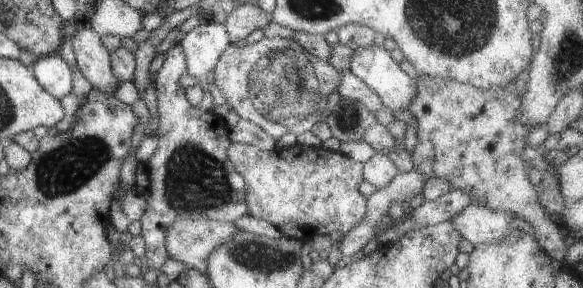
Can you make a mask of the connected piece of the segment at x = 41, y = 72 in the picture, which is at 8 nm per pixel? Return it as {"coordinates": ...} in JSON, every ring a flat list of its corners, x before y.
{"coordinates":[[52,53,37,58,36,62,30,66,35,80,41,84,41,88,53,96,61,99,70,93,71,90,71,70,57,53]]}

